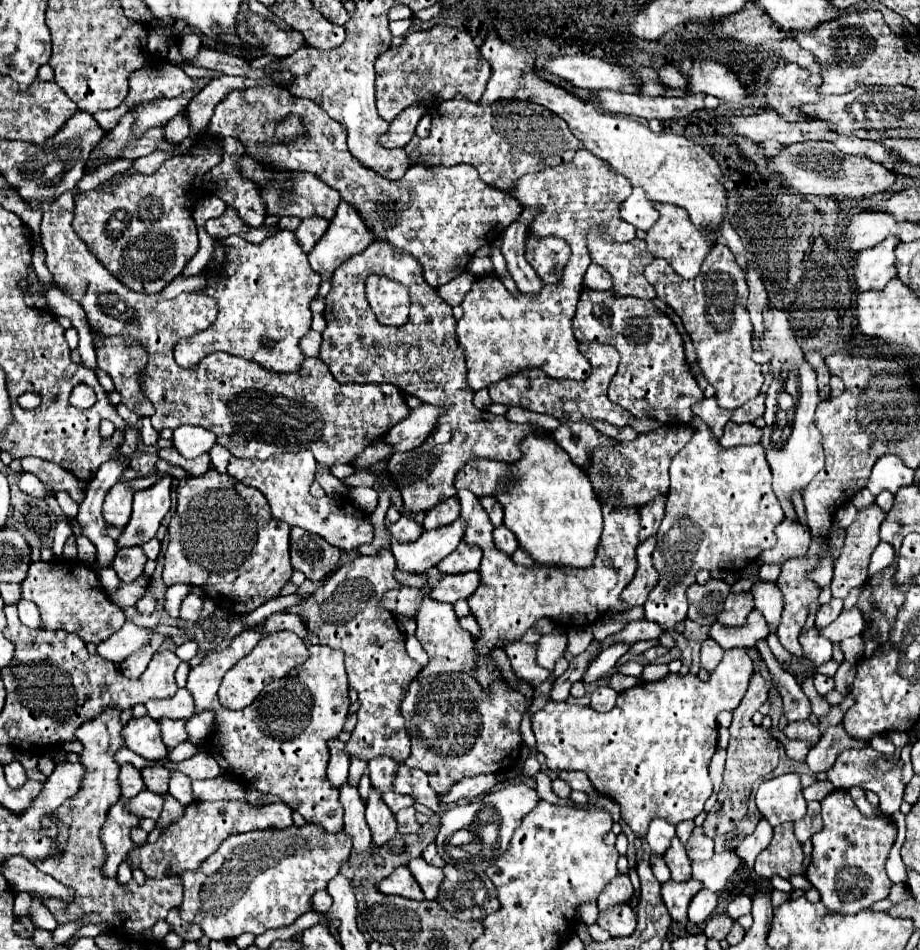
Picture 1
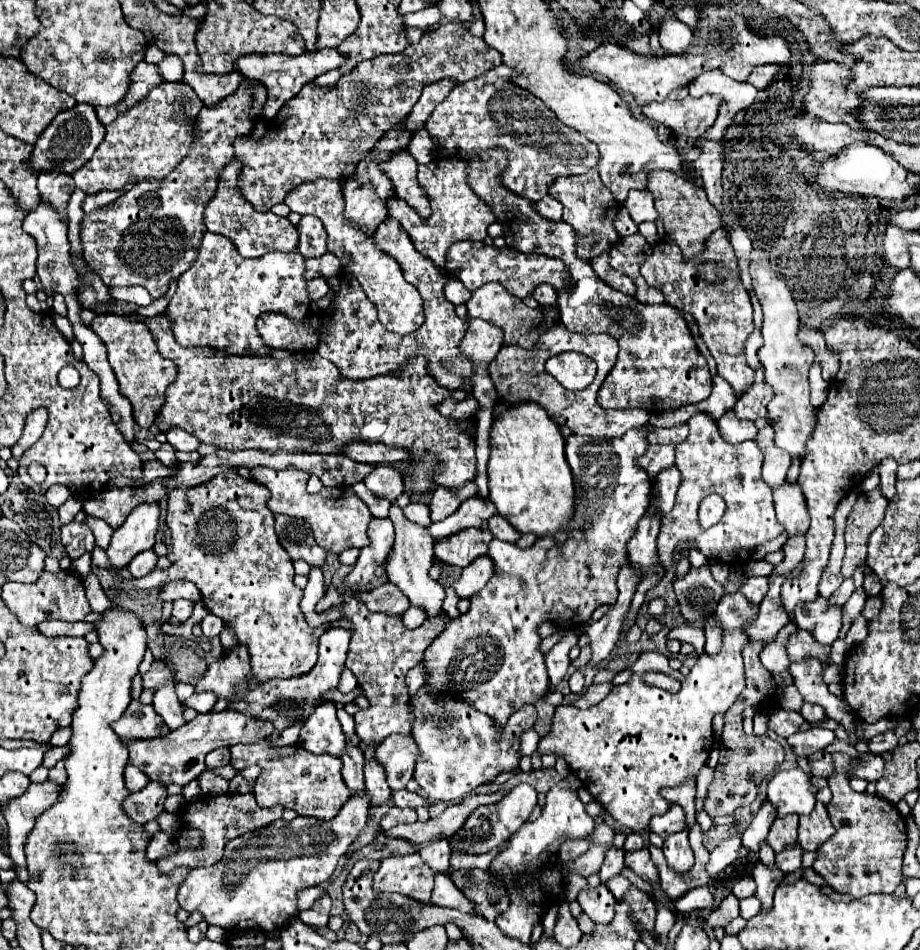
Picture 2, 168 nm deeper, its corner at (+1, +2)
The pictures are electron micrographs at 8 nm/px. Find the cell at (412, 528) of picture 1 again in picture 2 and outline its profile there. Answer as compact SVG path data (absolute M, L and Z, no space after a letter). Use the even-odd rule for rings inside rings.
M410 503L410 505L406 505L404 507L404 515L410 519L410 521L414 521L414 523L418 523L418 525L424 525L424 527L428 527L432 521L430 521L430 509L428 509L428 505L426 503Z

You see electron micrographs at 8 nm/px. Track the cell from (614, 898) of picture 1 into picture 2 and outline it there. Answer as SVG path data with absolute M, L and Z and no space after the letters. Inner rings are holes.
M614 845L608 847L608 853L604 857L604 865L600 867L602 883L606 883L610 877L618 875L624 869L624 849L618 849Z

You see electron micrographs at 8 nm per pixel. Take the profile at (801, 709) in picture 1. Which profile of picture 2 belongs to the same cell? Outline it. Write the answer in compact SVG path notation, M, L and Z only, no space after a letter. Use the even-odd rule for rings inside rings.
M804 703L802 709L800 709L802 717L808 721L808 723L820 723L826 719L826 713L824 713L824 707L820 705L814 705L814 703Z

